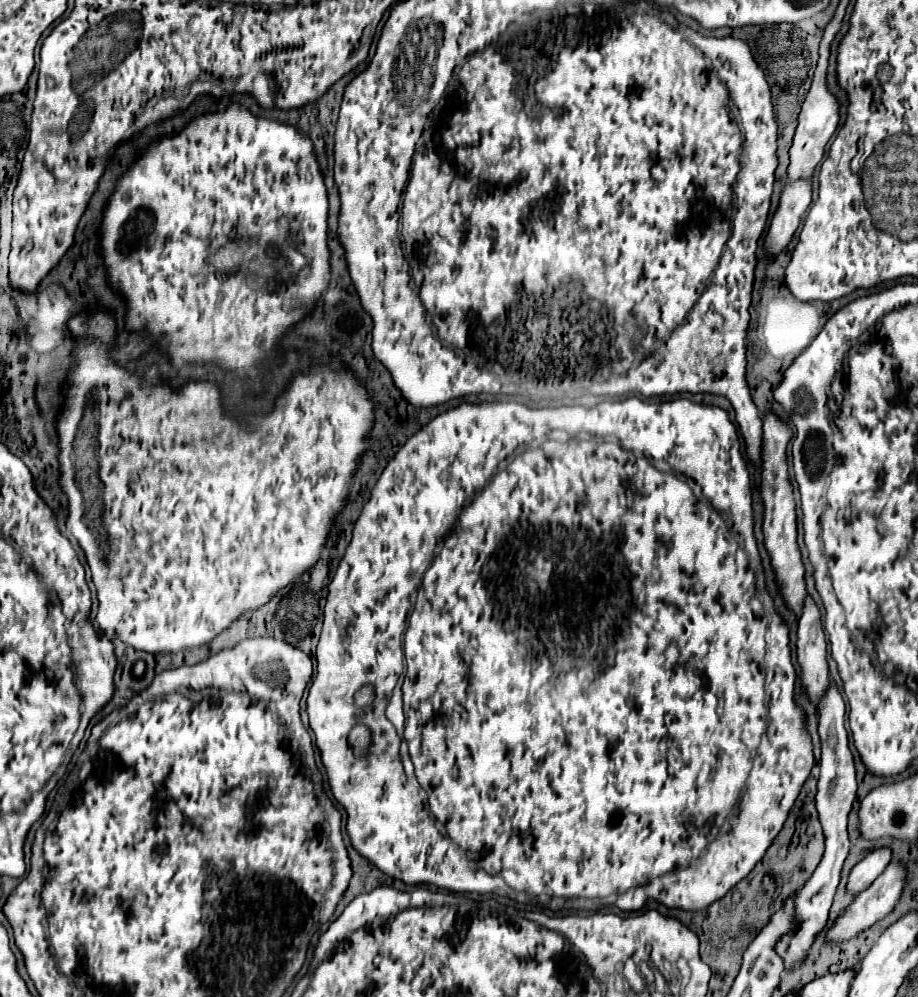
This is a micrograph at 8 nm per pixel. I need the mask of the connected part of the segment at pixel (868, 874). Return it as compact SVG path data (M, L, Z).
M877 848L873 852L869 852L859 864L855 864L855 868L849 874L849 882L847 882L847 890L851 894L861 892L863 888L867 888L891 862L891 850L889 848Z

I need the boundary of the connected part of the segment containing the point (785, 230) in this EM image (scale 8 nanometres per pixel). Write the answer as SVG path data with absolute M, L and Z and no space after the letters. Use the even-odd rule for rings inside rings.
M801 178L801 180L789 182L783 188L779 208L775 210L775 214L771 218L771 226L769 226L769 232L765 238L769 256L777 256L789 244L793 232L799 226L803 212L811 204L811 188L813 188L811 178Z

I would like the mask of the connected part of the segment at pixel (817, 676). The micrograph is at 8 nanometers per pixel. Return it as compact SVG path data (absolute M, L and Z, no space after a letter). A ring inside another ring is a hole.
M807 594L797 630L797 658L801 664L801 680L807 696L813 704L821 700L821 694L829 682L827 668L827 644L821 626L821 610Z

